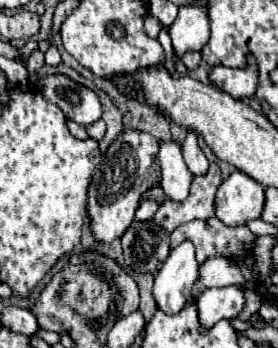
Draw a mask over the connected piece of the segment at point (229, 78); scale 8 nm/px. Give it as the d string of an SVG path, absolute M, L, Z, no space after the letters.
M249 54L245 68L219 68L215 66L211 72L211 80L217 88L229 92L233 98L249 98L255 94L259 84L259 70L255 58Z

